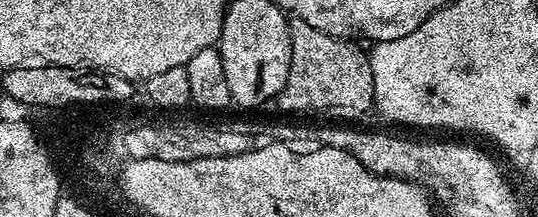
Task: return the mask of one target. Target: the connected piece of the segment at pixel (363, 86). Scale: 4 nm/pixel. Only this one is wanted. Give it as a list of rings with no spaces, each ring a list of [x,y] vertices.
[[[293,17],[289,19],[291,37],[291,69],[287,85],[281,90],[279,104],[285,111],[334,111],[337,115],[361,115],[374,106],[372,73],[369,56],[361,52],[356,42],[348,39],[336,39],[334,35],[307,25],[307,21]]]

